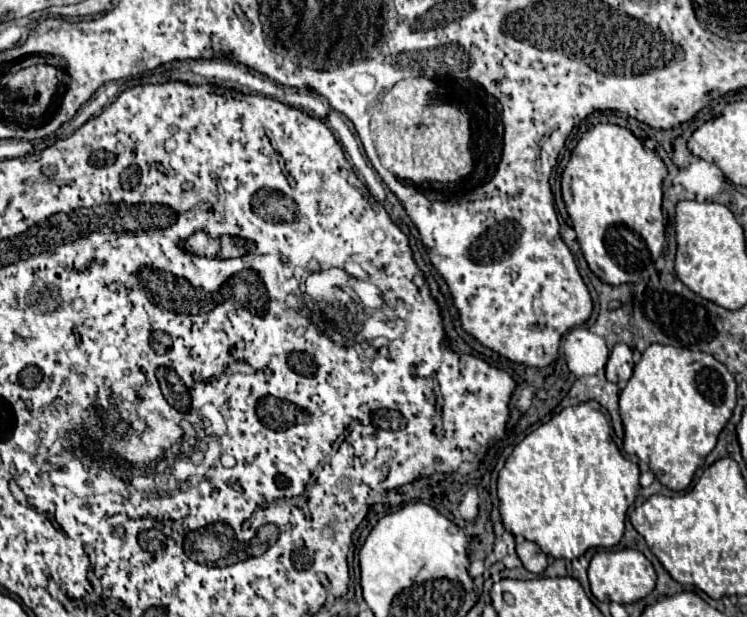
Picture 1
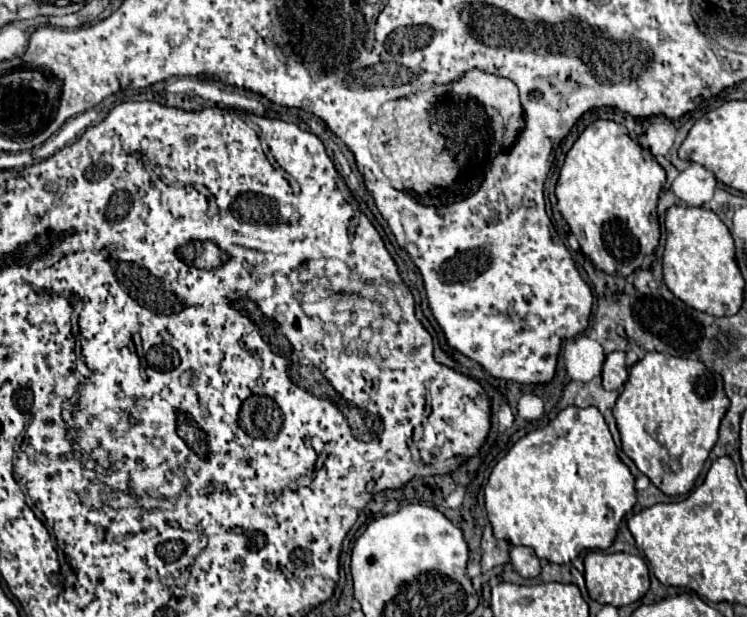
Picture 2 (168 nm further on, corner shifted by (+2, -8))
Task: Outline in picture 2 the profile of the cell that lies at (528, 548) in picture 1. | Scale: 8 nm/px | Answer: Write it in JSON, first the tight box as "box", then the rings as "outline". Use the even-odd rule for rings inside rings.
{"box":[510,546,540,578],"outline":[[[512,546],[510,564],[522,578],[536,578],[540,574],[540,560],[528,546]]]}

